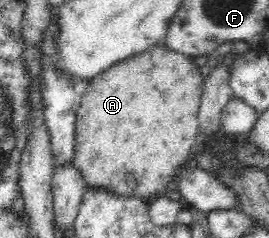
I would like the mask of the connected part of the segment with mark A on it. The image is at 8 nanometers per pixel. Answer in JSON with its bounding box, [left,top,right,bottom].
[72,45,206,200]

